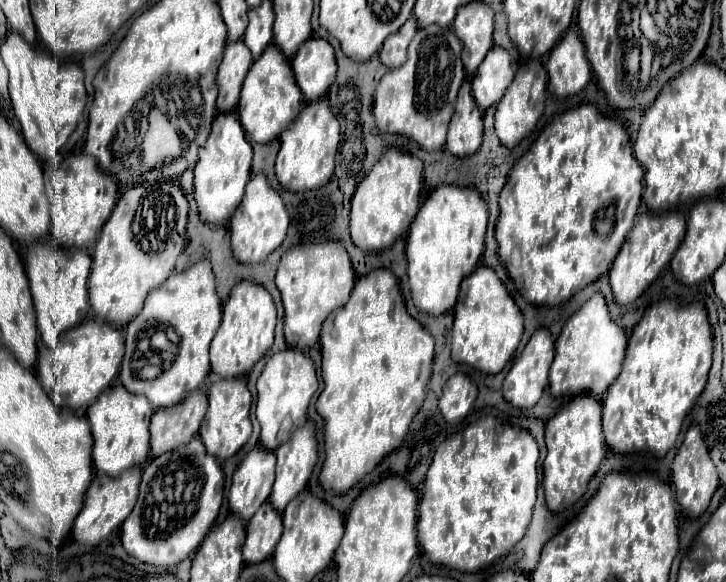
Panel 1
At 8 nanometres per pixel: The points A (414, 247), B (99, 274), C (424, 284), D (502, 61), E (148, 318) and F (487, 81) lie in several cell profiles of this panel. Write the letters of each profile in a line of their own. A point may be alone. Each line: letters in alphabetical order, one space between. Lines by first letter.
A C
B
D F
E

